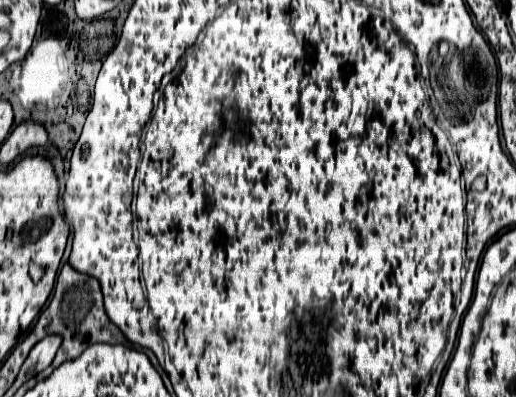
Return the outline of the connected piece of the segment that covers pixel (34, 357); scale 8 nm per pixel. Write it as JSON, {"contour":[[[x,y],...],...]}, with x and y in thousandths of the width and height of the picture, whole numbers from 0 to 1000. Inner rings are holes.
{"contour":[[[91,844],[87,854],[79,854],[56,889],[56,899],[48,904],[45,924],[41,929],[52,929],[56,950],[72,945],[76,935],[83,935],[87,924],[99,919],[110,879],[118,869],[118,849],[114,844]]]}

